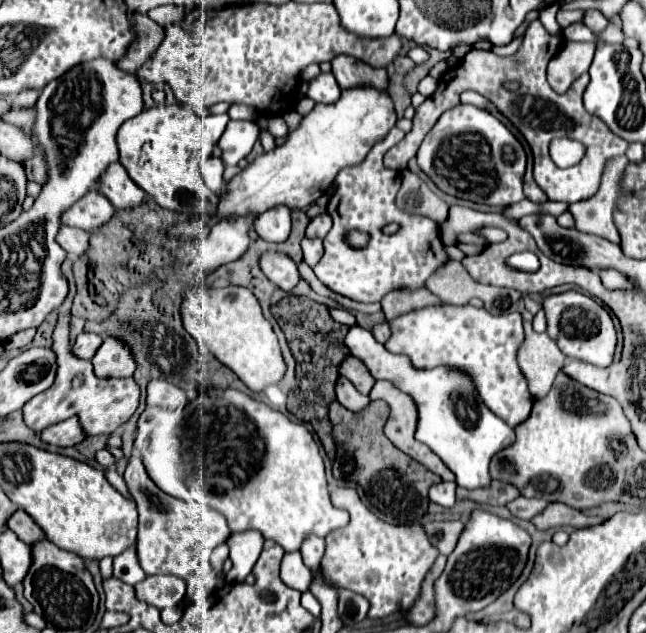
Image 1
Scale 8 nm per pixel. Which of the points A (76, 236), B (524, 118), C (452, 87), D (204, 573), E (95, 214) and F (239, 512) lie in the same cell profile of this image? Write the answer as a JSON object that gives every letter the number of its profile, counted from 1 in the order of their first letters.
{"A":1,"B":2,"C":2,"D":3,"E":4,"F":5}

